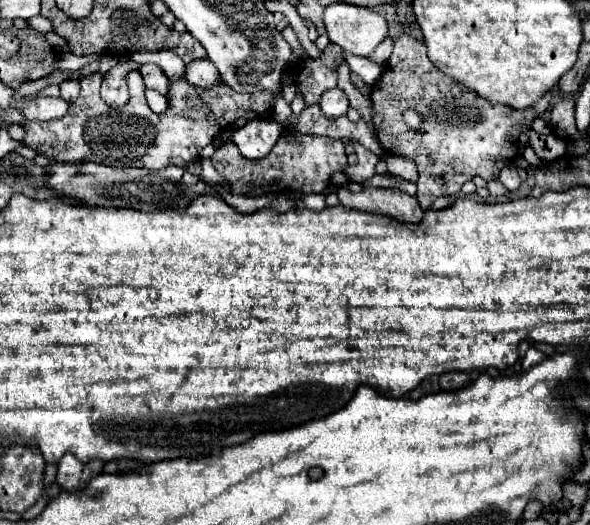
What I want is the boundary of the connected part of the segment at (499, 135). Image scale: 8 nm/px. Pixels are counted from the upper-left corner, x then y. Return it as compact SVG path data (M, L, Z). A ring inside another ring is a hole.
M410 35L394 39L394 51L390 55L384 73L372 87L372 109L376 123L376 137L388 155L410 157L418 165L418 201L420 207L430 209L436 197L456 195L460 187L474 175L490 181L496 179L500 169L510 165L518 151L518 135L524 127L544 113L552 101L548 91L526 111L512 107L496 107L476 93L466 89L462 83L440 73L426 55L426 47ZM414 107L424 115L422 129L414 131L404 125L404 109Z

